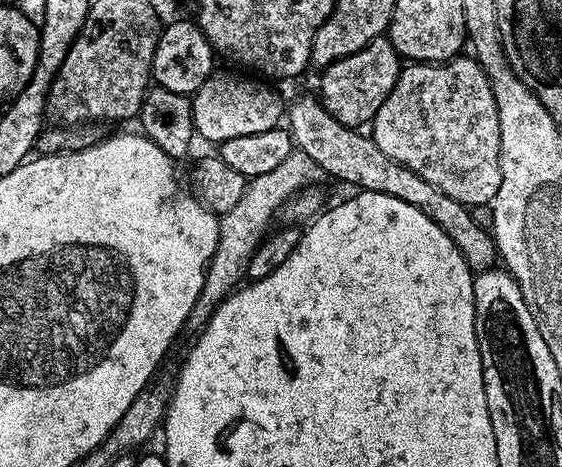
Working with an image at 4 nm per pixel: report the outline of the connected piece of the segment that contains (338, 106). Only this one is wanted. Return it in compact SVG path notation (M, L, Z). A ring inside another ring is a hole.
M390 39L371 40L361 50L348 56L339 56L323 72L319 80L317 96L323 108L345 127L358 129L370 125L375 112L381 110L381 102L393 90L401 71L401 57L391 45Z

